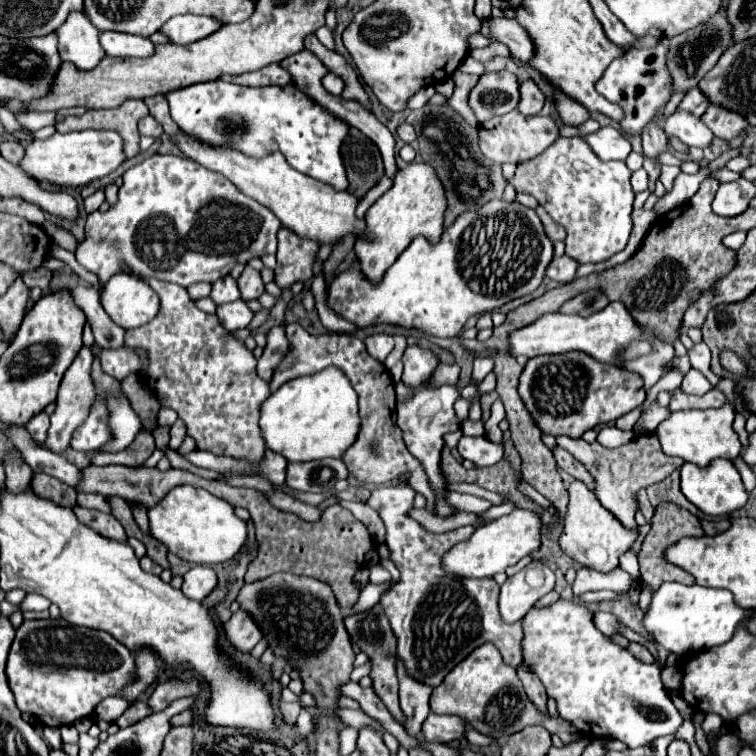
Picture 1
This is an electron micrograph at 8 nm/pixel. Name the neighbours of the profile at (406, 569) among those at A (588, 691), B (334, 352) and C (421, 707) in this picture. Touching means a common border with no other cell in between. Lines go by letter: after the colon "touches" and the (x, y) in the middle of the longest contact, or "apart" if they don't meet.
A: touches (523, 640)
B: touches (383, 484)
C: touches (412, 675)

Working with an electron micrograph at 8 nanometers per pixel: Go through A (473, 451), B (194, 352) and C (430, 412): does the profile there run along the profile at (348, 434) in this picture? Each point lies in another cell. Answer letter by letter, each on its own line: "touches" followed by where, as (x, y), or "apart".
A: apart
B: touches (258, 421)
C: apart

